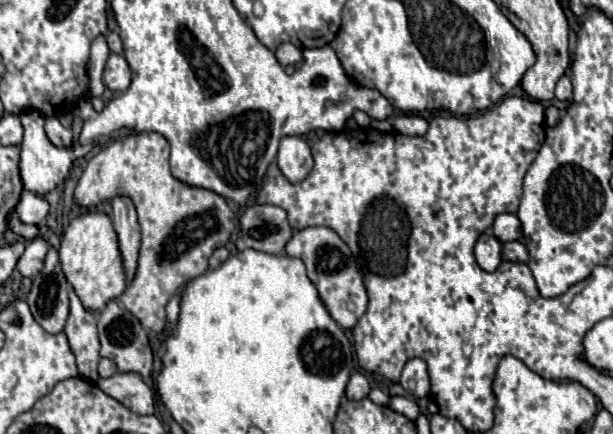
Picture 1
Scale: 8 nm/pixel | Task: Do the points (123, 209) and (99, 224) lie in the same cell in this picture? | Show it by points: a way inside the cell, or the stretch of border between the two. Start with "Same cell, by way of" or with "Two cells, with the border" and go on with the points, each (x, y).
Two cells, with the border (110, 215), (114, 226), (114, 231), (116, 231), (116, 235), (118, 236), (119, 250), (122, 256), (127, 282)

